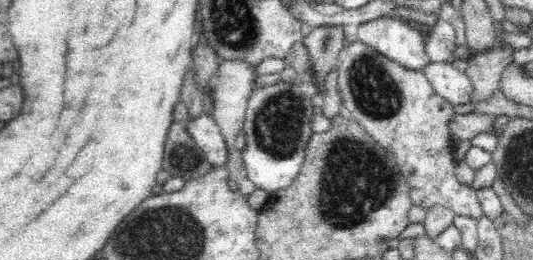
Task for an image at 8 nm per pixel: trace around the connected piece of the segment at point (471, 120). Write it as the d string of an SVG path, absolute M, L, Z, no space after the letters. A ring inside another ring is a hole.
M469 112L467 114L455 114L451 117L450 132L454 139L471 139L479 133L491 133L499 137L503 131L495 132L493 121L495 115Z

